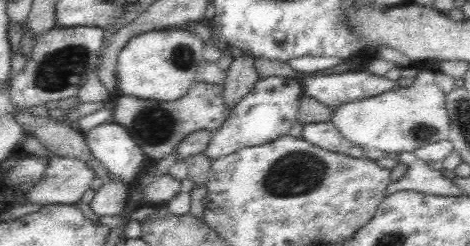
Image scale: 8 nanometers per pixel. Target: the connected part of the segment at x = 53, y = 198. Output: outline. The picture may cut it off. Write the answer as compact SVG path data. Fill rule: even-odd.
M53 156L41 179L26 191L25 200L29 205L77 204L93 178L92 169L84 161Z

